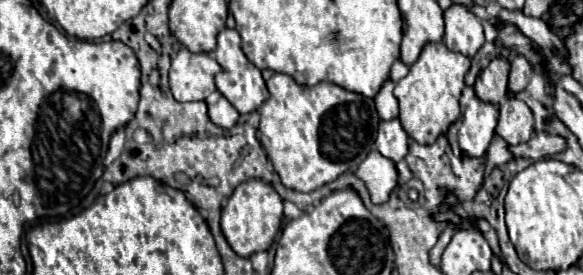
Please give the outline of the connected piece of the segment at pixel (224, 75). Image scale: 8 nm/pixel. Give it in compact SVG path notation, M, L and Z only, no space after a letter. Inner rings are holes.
M224 28L218 34L218 48L214 50L216 54L216 62L222 66L222 70L216 74L216 88L218 92L240 112L254 112L270 94L266 88L266 82L262 78L262 72L244 56L242 48L240 48L240 34L236 30Z

